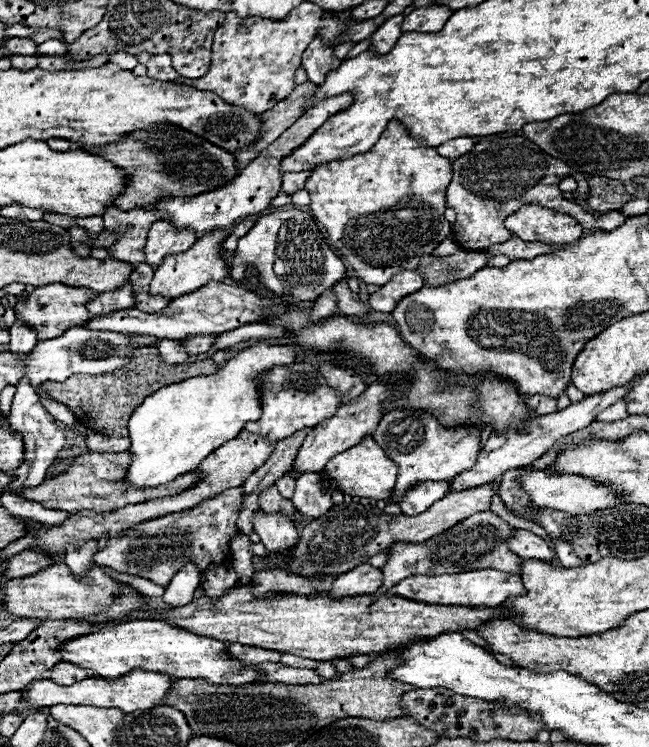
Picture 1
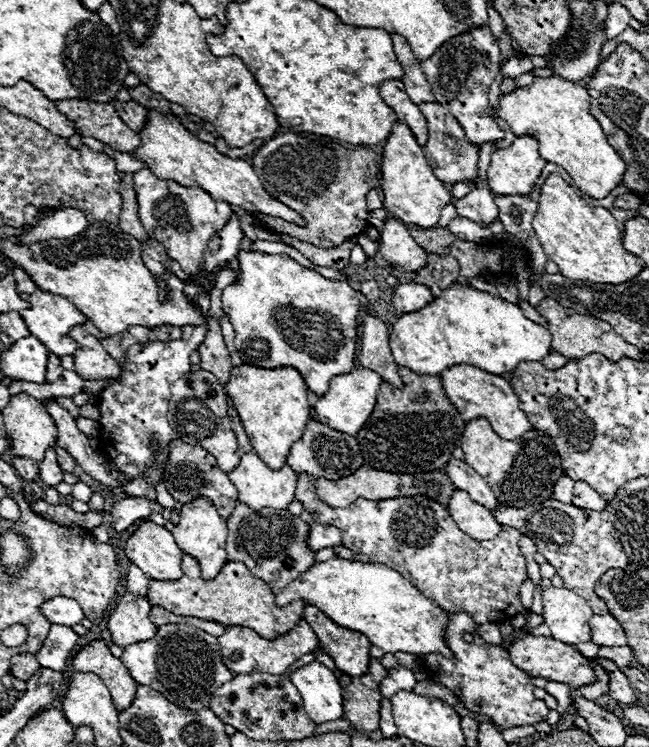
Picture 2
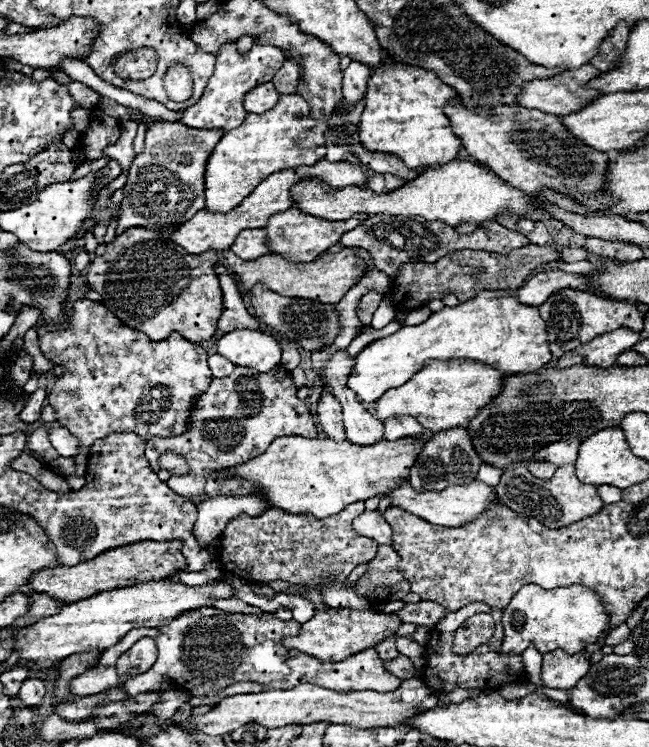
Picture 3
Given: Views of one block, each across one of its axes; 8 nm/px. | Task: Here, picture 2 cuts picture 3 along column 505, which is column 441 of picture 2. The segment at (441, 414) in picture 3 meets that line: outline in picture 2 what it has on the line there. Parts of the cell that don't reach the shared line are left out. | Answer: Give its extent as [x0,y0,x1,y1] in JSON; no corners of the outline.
[440,364,532,440]

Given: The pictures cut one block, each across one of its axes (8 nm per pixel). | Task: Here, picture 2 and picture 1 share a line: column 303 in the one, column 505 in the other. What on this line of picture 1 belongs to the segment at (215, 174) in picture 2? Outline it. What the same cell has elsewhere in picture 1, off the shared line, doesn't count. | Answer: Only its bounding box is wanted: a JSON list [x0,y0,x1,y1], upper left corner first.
[504,204,582,244]

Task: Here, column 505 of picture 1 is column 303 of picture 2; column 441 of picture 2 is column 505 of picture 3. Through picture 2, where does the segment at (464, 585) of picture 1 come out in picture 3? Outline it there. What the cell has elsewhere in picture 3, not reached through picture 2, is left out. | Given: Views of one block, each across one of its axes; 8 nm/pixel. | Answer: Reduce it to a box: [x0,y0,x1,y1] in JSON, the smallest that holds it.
[500,584,608,654]

